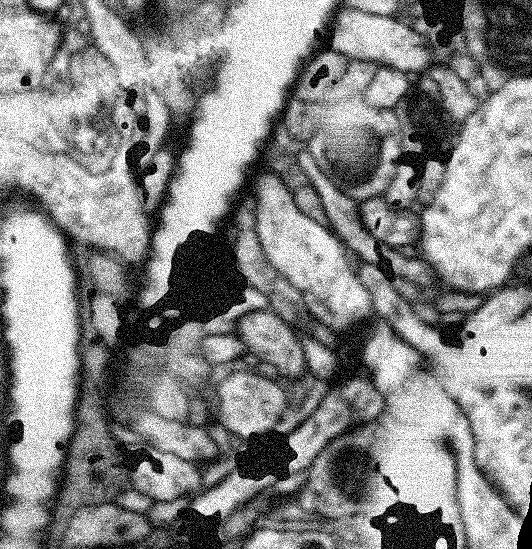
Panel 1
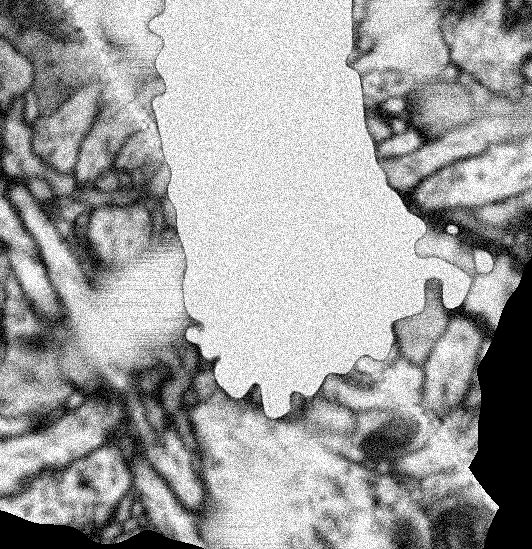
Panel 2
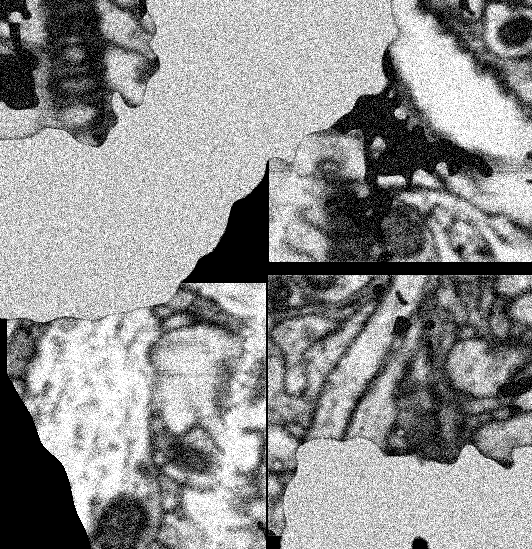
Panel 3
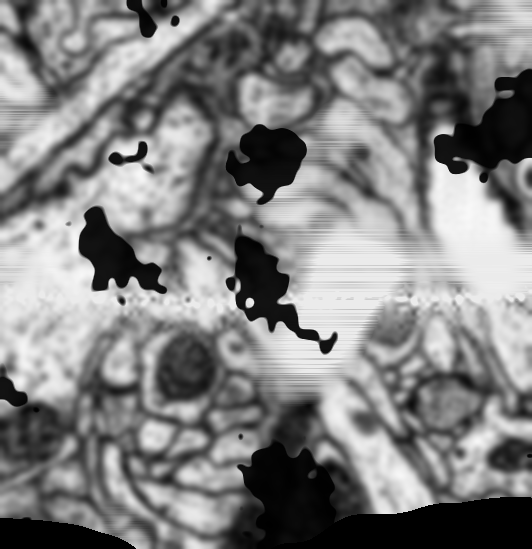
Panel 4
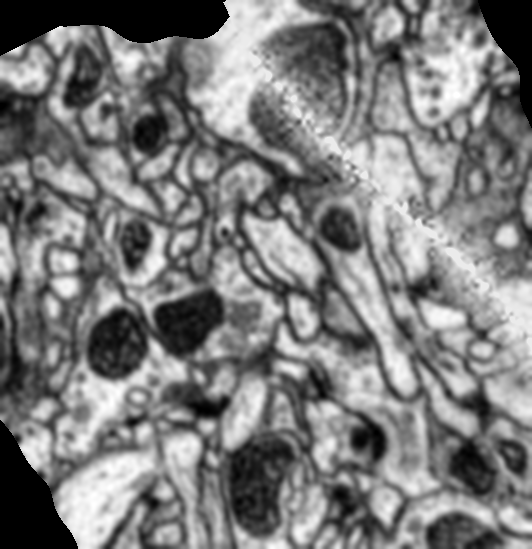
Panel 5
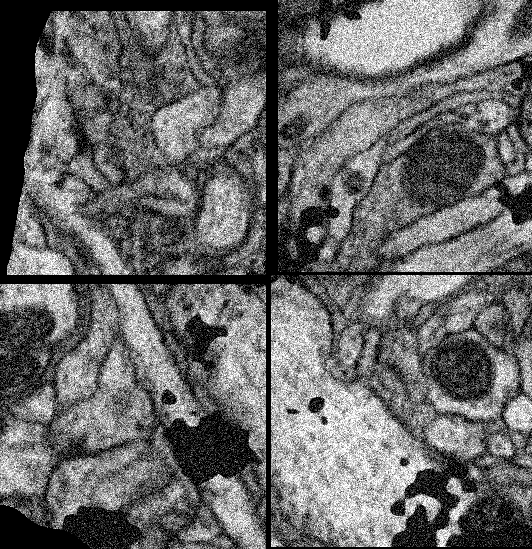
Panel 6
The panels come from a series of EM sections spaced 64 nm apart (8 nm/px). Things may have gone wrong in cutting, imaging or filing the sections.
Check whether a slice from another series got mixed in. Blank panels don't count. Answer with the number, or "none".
5

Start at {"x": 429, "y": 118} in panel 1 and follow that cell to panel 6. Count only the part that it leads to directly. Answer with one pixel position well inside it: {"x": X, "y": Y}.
{"x": 502, "y": 446}

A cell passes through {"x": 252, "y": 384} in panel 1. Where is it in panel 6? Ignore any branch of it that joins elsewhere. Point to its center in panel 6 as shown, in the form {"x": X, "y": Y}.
{"x": 225, "y": 213}

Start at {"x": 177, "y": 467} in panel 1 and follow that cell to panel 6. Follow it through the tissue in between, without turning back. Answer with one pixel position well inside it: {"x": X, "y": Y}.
{"x": 176, "y": 126}

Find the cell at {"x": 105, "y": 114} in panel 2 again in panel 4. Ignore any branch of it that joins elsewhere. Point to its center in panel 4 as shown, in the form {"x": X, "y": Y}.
{"x": 384, "y": 101}

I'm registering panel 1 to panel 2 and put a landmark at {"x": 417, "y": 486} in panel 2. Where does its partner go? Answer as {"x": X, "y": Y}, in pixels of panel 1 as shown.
{"x": 472, "y": 86}

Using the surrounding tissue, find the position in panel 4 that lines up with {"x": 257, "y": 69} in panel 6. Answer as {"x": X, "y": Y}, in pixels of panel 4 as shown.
{"x": 429, "y": 111}

